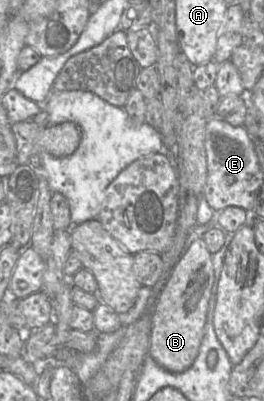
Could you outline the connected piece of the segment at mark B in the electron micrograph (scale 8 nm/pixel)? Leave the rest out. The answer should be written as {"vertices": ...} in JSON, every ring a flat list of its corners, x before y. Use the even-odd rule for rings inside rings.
{"vertices":[[203,238,194,241,172,269,152,308,149,355,171,373,182,373,194,363,205,332,214,282,212,254]]}

